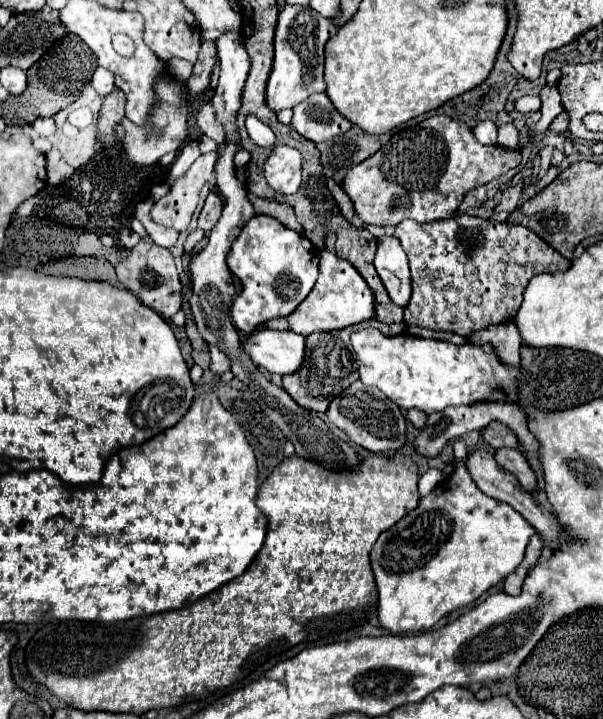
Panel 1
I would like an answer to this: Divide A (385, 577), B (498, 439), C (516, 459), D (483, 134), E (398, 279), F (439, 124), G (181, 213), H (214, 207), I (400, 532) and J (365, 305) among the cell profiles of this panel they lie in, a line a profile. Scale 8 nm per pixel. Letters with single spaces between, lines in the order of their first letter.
A I
B
C
D
E
F
G
H
J

